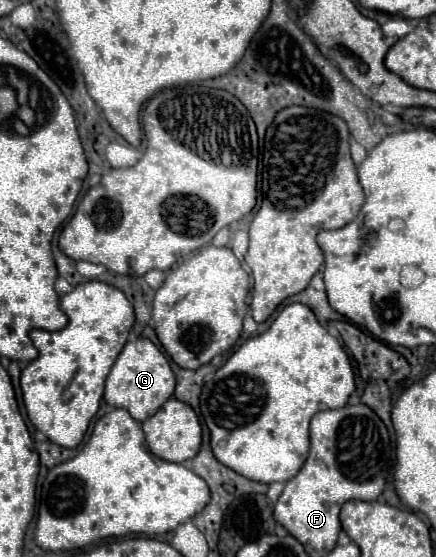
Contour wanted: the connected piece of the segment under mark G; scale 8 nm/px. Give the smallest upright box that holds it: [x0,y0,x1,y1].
[104,338,176,422]

